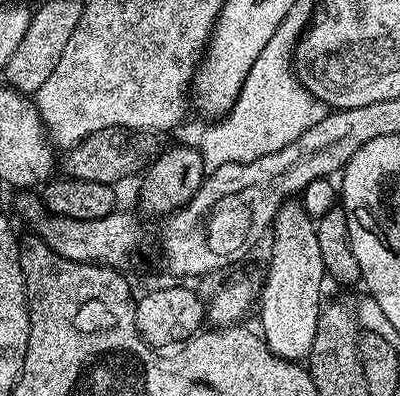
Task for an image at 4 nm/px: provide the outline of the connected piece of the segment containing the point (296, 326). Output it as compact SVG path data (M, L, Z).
M287 203L280 207L280 211L274 216L272 226L272 238L274 242L270 245L270 266L266 269L266 282L260 285L260 305L262 301L262 329L260 328L260 336L266 342L266 346L273 351L275 357L283 357L285 361L301 362L303 358L309 354L312 347L312 339L316 335L316 319L318 318L318 310L324 304L322 298L322 281L324 282L324 270L322 268L322 256L320 255L320 242L316 239L316 221L304 211L304 207L300 203Z

